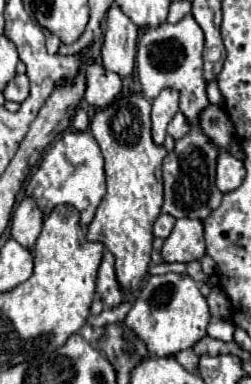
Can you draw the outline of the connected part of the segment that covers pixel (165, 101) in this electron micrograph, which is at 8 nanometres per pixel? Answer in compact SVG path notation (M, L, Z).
M164 89L158 97L152 99L152 139L162 145L166 135L166 125L178 113L178 91Z

